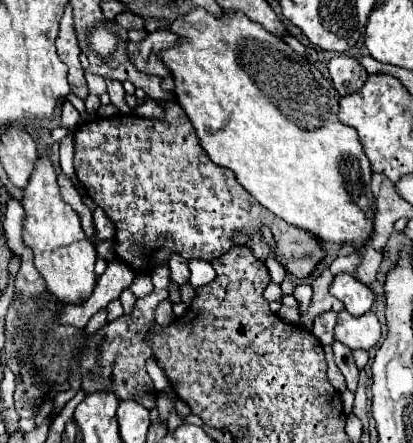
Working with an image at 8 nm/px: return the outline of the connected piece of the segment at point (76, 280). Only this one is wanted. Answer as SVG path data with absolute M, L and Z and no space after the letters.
M39 156L31 180L23 192L25 194L21 202L27 216L23 228L23 242L35 254L35 268L45 276L49 292L61 304L85 304L85 298L91 296L97 284L97 250L95 244L85 236L77 212L61 200L57 174L47 156Z

